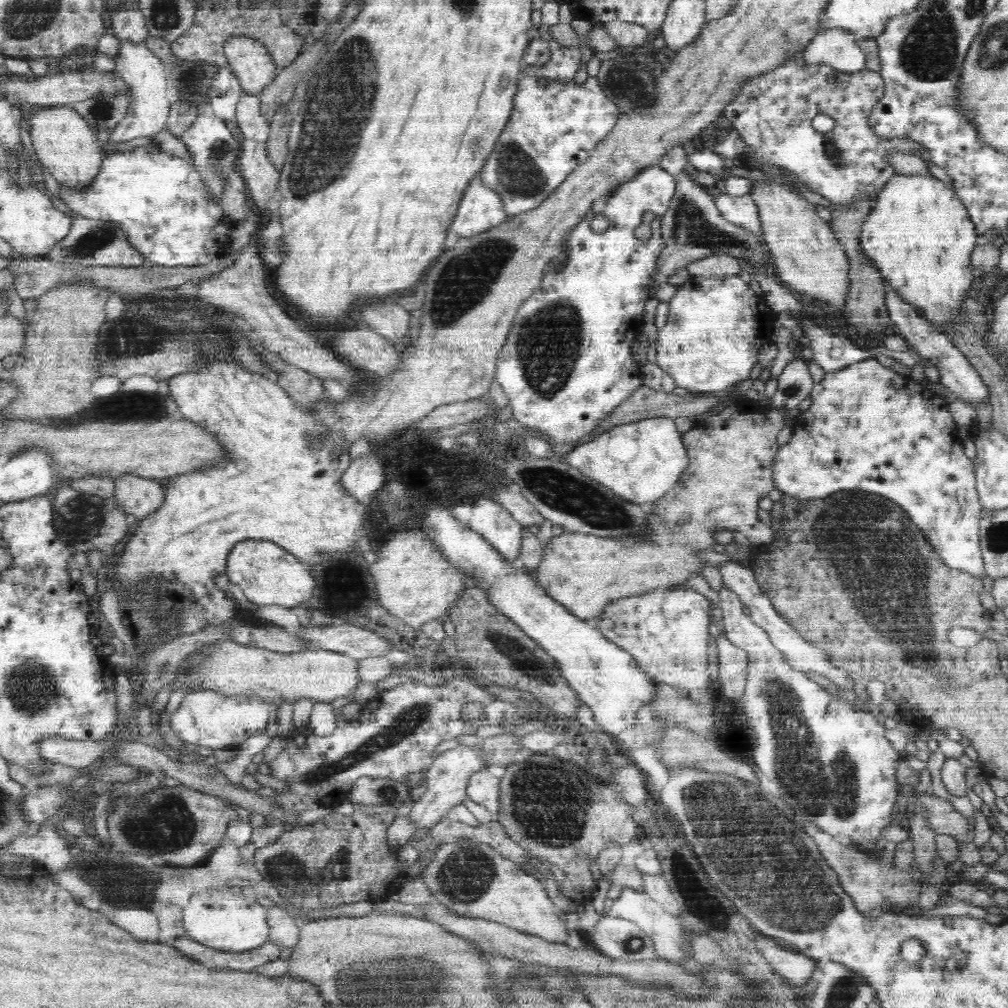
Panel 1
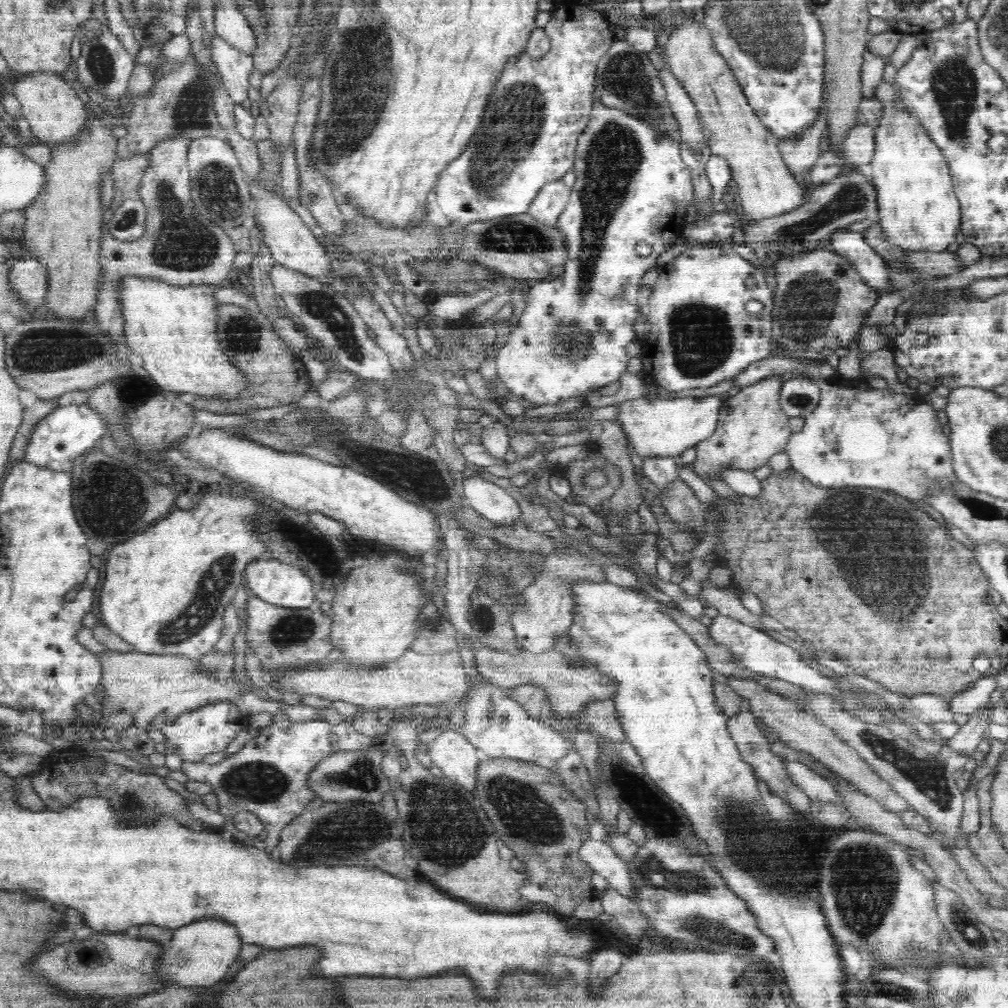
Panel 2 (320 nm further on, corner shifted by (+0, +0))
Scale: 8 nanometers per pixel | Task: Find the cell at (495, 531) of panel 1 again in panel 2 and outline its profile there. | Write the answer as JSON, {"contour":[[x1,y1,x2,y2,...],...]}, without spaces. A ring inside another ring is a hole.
{"contour":[[480,477,463,482,466,504,488,522,498,527,509,527,519,521,520,507,507,490]]}

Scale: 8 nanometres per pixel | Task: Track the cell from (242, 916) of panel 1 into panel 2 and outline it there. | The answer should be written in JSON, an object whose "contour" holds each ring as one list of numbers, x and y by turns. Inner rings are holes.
{"contour":[[200,918,176,928,163,958,163,968,176,985,204,986,220,981,229,971,228,966,240,960,242,938,238,928,220,918]]}

